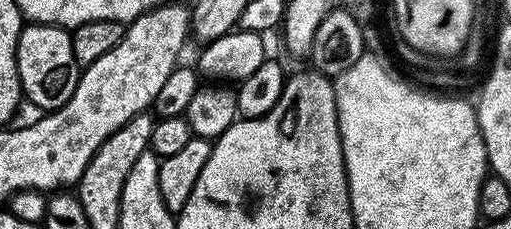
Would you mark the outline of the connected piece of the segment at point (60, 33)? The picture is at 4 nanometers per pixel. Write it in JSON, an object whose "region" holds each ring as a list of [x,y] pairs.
{"region":[[[24,24],[17,43],[17,71],[23,97],[31,100],[39,111],[59,109],[77,91],[81,67],[73,59],[73,43],[68,30],[58,25]]]}

